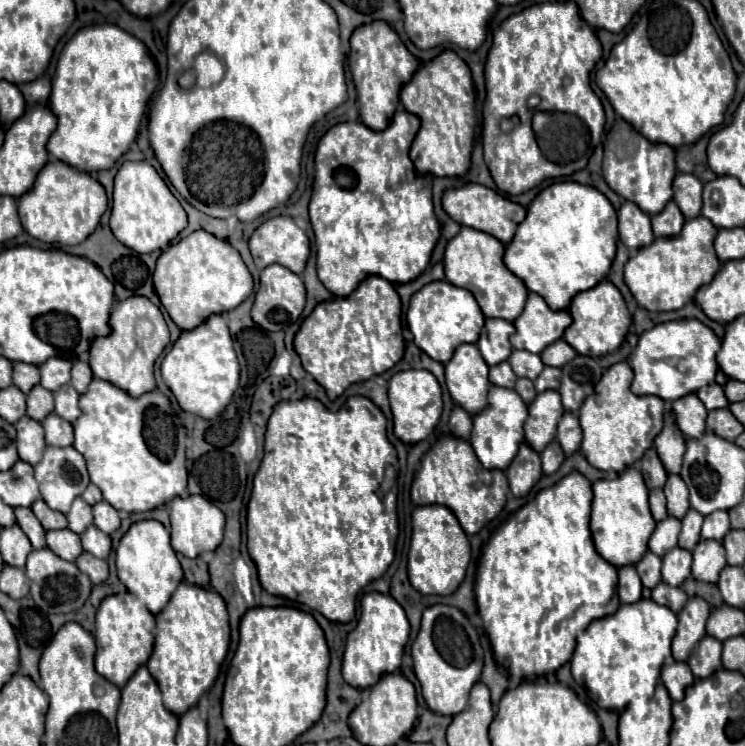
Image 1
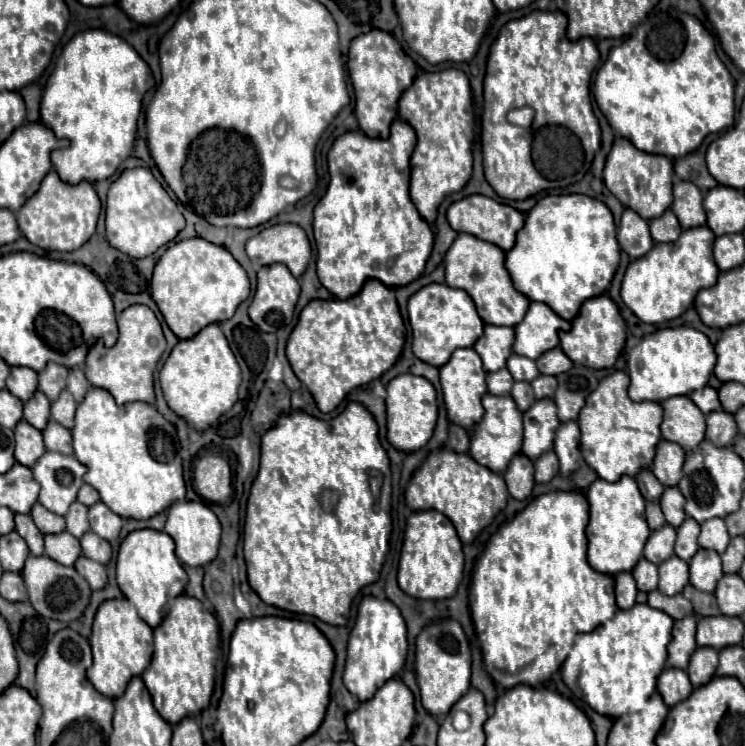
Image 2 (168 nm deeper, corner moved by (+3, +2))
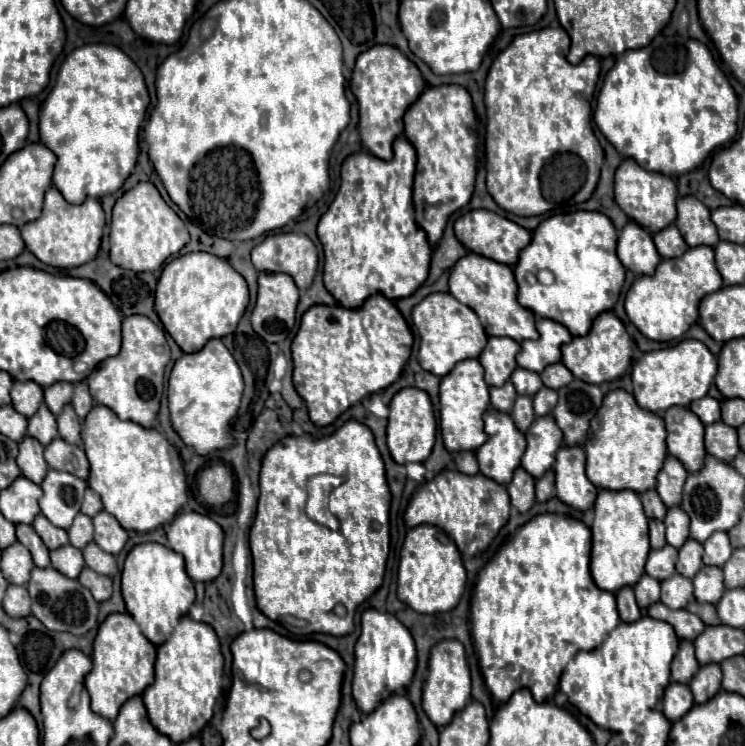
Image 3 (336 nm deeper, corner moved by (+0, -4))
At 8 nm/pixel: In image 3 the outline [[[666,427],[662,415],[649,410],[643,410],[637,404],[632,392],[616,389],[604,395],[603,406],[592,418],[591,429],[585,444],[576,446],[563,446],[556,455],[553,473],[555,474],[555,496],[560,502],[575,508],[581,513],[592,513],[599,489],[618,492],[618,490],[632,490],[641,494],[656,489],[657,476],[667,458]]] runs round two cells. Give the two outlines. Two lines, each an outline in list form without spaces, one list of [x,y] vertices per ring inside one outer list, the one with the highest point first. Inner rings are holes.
[[[616,389],[604,395],[603,406],[592,418],[591,429],[587,435],[583,448],[586,454],[585,472],[592,484],[601,490],[632,490],[641,494],[648,490],[656,489],[657,476],[667,458],[666,427],[662,415],[655,414],[649,410],[643,410],[637,404],[632,392]]]
[[[582,445],[563,446],[556,455],[555,496],[560,502],[581,513],[592,513],[599,489],[588,479],[586,454]]]

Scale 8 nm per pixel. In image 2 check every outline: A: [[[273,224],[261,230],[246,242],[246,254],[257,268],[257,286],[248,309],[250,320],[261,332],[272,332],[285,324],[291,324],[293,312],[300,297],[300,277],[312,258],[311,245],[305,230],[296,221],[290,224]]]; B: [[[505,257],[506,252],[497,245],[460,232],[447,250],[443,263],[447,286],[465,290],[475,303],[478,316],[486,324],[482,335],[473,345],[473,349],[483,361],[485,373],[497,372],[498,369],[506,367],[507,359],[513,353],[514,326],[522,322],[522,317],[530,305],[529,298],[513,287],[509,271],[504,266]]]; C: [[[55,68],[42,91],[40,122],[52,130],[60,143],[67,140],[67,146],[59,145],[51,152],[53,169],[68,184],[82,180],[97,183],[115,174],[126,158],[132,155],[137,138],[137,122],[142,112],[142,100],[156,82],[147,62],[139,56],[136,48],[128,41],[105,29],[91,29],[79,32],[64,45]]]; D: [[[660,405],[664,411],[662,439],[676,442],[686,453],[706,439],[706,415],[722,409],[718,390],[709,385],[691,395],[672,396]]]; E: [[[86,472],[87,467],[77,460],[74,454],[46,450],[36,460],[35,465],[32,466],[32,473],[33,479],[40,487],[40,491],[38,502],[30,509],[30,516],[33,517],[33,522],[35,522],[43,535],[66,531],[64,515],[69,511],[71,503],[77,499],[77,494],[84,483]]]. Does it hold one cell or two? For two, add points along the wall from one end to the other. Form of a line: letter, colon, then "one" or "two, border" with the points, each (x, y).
A: two, border (257, 268), (269, 263), (280, 262), (298, 279)
B: two, border (486, 325), (492, 323), (513, 327)
C: one
D: two, border (689, 395), (688, 397), (705, 415)
E: two, border (38, 502), (49, 510), (63, 516)

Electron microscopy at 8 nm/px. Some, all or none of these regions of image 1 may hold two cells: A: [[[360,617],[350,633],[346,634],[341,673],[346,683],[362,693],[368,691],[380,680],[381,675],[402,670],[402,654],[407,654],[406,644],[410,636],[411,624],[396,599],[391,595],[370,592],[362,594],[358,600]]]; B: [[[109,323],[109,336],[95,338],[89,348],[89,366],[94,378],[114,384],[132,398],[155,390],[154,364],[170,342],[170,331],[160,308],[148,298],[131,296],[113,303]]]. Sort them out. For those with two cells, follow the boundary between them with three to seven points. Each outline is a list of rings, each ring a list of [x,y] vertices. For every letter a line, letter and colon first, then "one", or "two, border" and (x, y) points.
A: one
B: one

